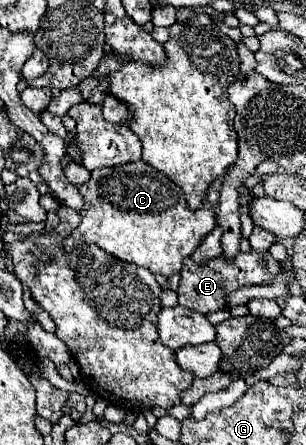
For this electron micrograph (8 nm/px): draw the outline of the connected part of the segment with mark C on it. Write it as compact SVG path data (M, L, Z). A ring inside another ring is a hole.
M143 160L97 168L79 192L83 196L83 208L79 212L81 224L64 239L64 248L74 249L78 240L97 244L111 256L143 266L165 278L181 272L183 258L191 256L201 238L215 228L211 208L203 206L191 212L181 188L167 176L159 178L155 168Z

